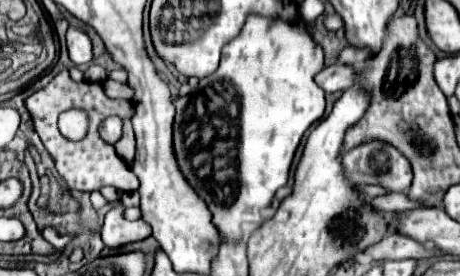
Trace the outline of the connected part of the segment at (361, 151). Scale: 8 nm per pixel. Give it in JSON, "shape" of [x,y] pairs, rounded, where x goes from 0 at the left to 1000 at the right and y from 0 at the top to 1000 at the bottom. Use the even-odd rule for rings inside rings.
{"shape":[[[826,511],[791,518],[757,547],[743,569],[743,612],[761,663],[822,670],[822,678],[835,678],[843,699],[883,699],[896,663],[896,612],[887,576],[878,576],[878,562],[870,562],[870,547],[852,540],[843,518],[826,518]]]}

